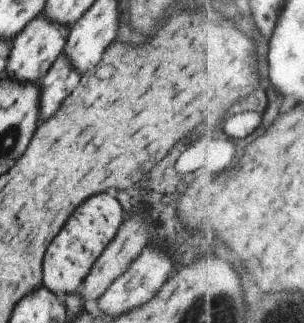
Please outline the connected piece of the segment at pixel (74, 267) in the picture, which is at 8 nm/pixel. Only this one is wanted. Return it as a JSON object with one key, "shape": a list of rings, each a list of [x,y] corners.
{"shape":[[[107,192],[95,194],[87,198],[63,224],[61,232],[51,240],[47,252],[43,256],[43,284],[53,294],[57,292],[76,292],[83,279],[90,271],[92,264],[113,238],[116,230],[124,219],[125,212],[119,208],[117,200]]]}

